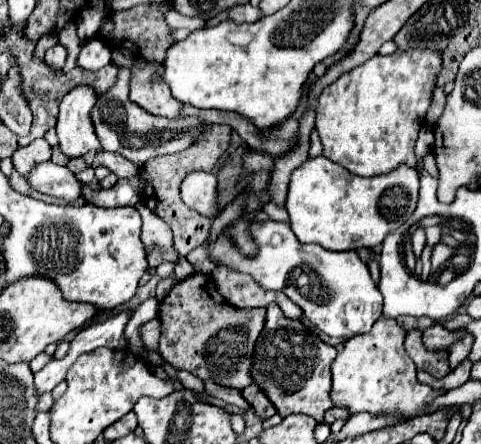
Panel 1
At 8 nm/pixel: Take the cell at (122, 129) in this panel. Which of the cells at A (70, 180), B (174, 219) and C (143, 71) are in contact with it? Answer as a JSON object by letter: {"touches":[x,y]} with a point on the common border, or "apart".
{"A":"apart","B":{"touches":[178,151]},"C":{"touches":[144,107]}}

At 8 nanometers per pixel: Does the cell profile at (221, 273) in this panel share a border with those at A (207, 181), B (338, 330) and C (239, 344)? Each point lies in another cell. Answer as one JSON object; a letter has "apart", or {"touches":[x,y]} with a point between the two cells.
{"A":"apart","B":{"touches":[263,287]},"C":{"touches":[229,301]}}

